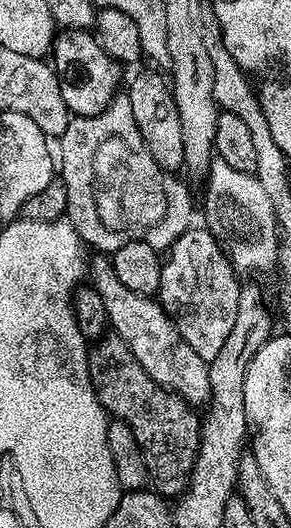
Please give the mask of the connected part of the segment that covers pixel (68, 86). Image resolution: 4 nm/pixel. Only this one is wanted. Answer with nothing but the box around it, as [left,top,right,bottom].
[51,29,121,117]

